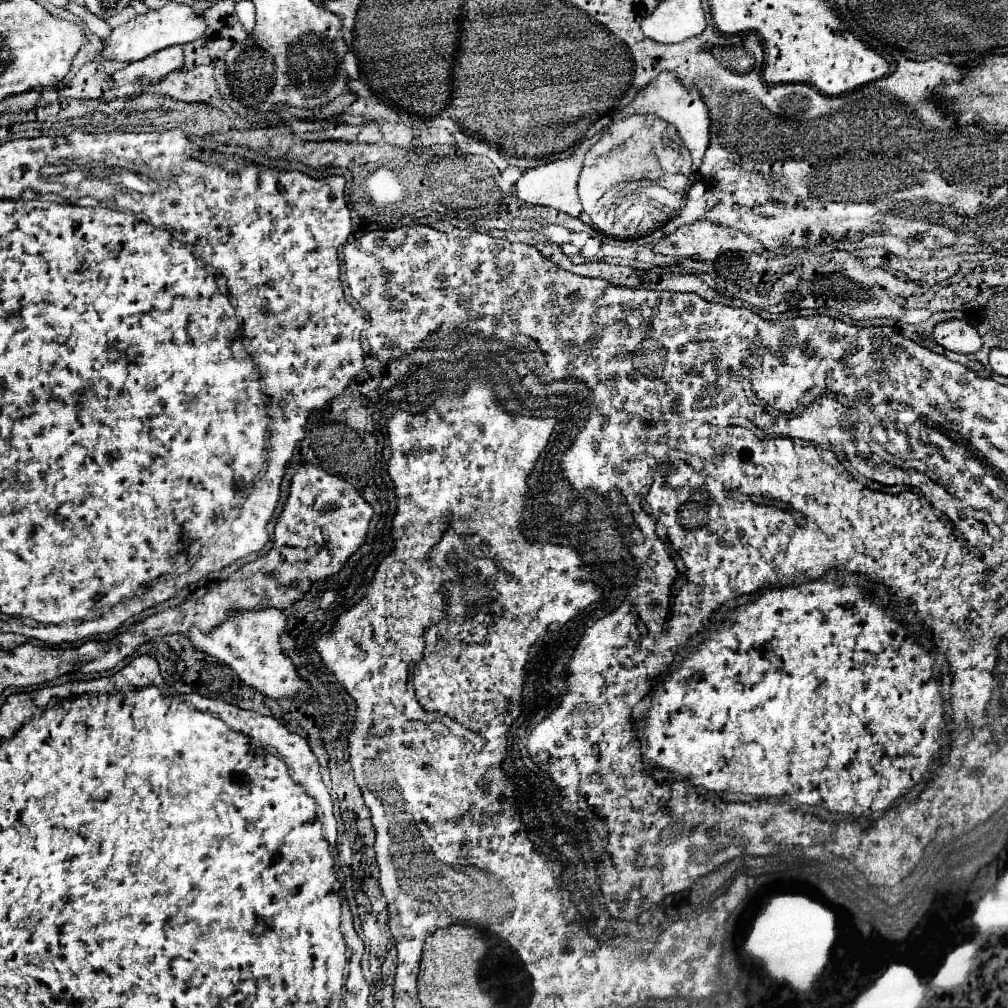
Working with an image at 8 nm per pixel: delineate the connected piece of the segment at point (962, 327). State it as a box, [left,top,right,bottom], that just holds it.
[932,320,982,354]

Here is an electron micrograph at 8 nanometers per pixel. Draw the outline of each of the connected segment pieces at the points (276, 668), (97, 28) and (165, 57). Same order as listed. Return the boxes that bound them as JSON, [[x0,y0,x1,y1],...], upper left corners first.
[[186,608,312,700],[66,2,112,40],[114,46,184,84]]

